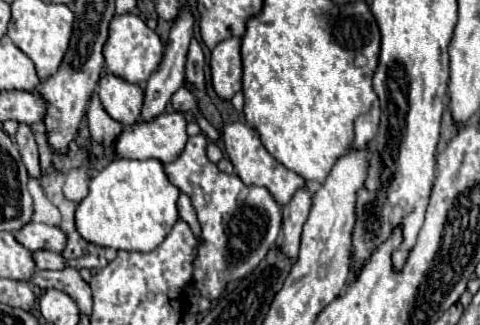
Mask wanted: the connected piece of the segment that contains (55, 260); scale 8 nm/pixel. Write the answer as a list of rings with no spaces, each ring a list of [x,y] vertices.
[[[39,250],[33,254],[33,258],[35,258],[35,266],[39,270],[61,270],[61,268],[65,268],[63,256],[49,252],[49,250]]]

